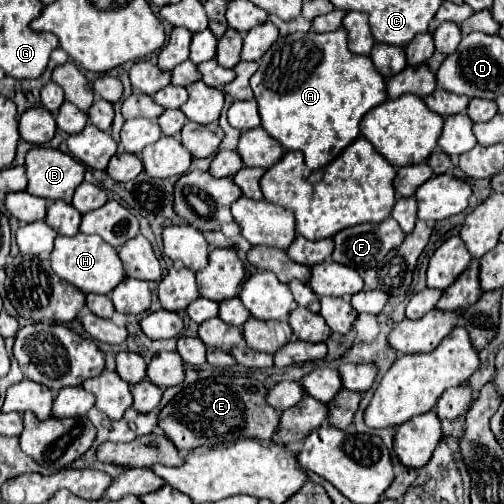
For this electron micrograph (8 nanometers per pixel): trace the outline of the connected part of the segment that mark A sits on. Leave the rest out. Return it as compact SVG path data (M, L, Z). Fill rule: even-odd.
M338 28L334 32L294 32L280 36L276 44L260 58L260 66L250 80L254 98L258 102L262 128L282 144L284 154L289 151L304 152L306 166L320 170L330 164L346 146L360 136L360 120L374 106L382 104L386 96L384 76L374 68L370 56L358 56L348 50L348 32Z

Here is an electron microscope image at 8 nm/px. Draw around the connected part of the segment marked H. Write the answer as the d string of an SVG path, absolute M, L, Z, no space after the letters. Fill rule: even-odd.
M78 232L76 236L56 236L54 240L54 250L52 250L52 268L54 272L74 284L76 288L80 288L84 294L110 294L122 280L124 280L124 268L122 262L118 258L118 252L106 244L104 240L100 240L100 236L88 236Z

